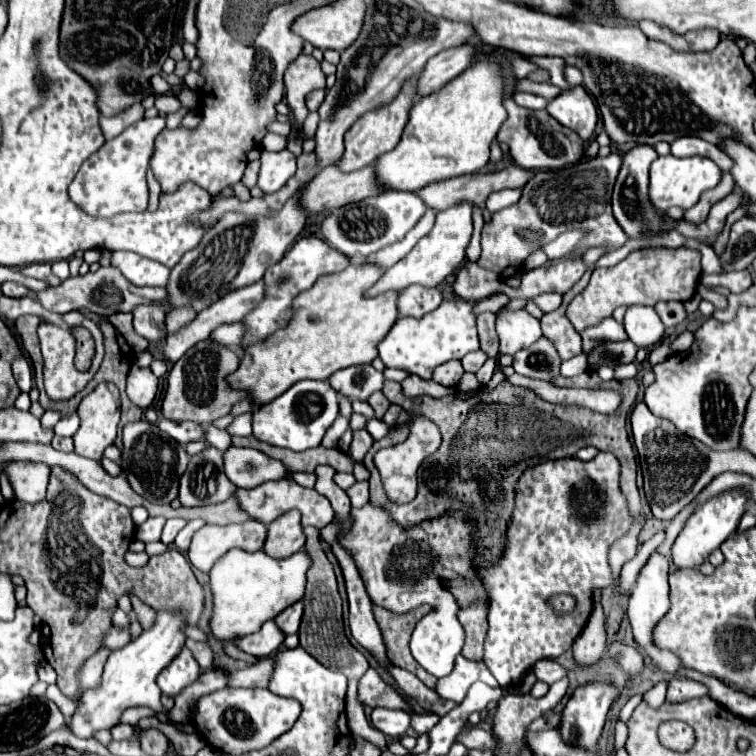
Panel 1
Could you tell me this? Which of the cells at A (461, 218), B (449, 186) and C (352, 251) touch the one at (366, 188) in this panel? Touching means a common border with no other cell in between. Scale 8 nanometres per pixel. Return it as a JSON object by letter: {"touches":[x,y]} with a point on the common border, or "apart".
{"A":"apart","B":"apart","C":{"touches":[357,201]}}

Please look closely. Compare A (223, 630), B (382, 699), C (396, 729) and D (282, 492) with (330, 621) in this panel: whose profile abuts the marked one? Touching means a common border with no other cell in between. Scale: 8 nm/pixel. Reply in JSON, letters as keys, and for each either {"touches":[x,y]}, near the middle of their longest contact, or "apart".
{"A":{"touches":[307,571]},"B":{"touches":[358,687]},"C":{"touches":[379,730]},"D":{"touches":[313,526]}}

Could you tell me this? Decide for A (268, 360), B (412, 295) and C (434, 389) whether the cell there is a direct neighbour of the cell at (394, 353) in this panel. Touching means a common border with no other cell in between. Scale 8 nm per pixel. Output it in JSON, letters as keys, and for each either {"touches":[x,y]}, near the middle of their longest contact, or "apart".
{"A":{"touches":[385,336]},"B":{"touches":[425,313]},"C":{"touches":[421,377]}}

